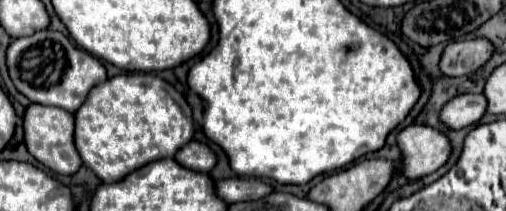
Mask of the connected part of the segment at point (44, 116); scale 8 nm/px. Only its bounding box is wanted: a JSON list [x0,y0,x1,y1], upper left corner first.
[25,104,83,176]

